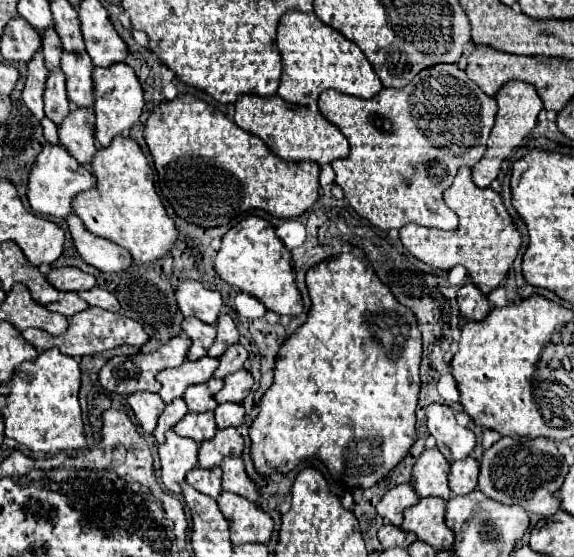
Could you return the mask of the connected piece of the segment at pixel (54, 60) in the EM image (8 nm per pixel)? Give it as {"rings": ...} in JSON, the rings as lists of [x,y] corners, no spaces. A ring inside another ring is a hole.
{"rings":[[[45,30],[43,36],[43,46],[41,52],[45,56],[45,66],[49,70],[59,70],[61,68],[61,56],[63,56],[63,46],[61,46],[61,38],[57,36],[55,30]]]}

